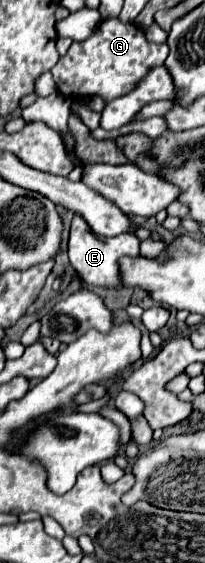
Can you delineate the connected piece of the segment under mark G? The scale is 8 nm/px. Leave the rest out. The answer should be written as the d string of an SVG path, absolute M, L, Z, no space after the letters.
M106 19L98 31L86 41L74 41L64 57L52 67L52 77L58 91L66 97L100 95L104 101L112 101L126 95L140 83L140 79L152 69L160 67L168 57L168 45L148 43L144 31L134 23L122 23L120 19Z

